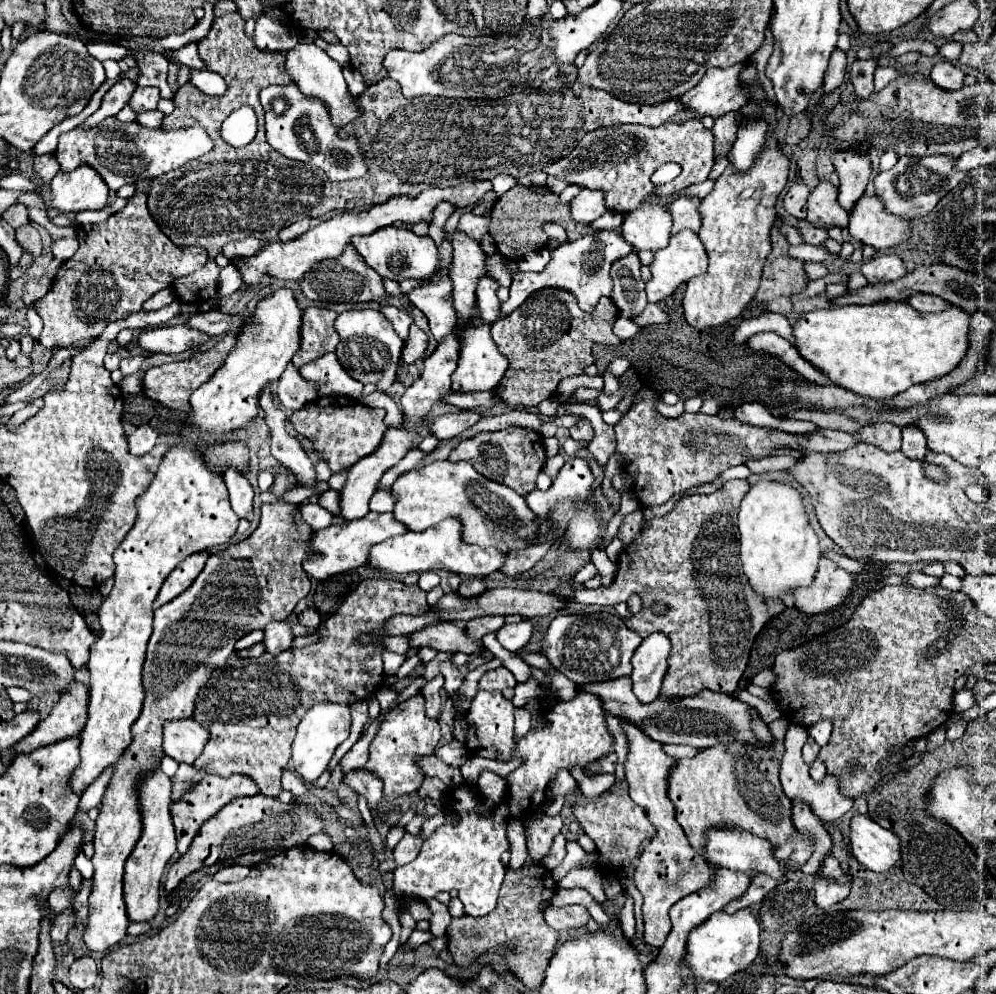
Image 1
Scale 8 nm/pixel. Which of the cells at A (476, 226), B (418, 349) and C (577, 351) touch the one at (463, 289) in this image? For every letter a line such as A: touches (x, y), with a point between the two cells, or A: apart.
A: touches (468, 236)
B: apart
C: touches (501, 352)

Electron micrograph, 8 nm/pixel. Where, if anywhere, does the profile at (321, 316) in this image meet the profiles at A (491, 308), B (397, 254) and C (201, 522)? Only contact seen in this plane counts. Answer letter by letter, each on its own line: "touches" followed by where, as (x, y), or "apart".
A: apart
B: apart
C: touches (300, 337)

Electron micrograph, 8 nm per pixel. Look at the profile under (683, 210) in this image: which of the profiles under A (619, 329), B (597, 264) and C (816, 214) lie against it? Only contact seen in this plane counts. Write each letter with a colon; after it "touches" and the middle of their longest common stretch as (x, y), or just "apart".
A: apart
B: apart
C: apart

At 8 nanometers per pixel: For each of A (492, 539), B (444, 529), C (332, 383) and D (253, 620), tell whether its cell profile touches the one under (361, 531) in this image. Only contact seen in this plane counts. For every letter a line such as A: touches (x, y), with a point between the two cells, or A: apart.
A: touches (399, 521)
B: touches (381, 542)
C: apart
D: touches (309, 558)

